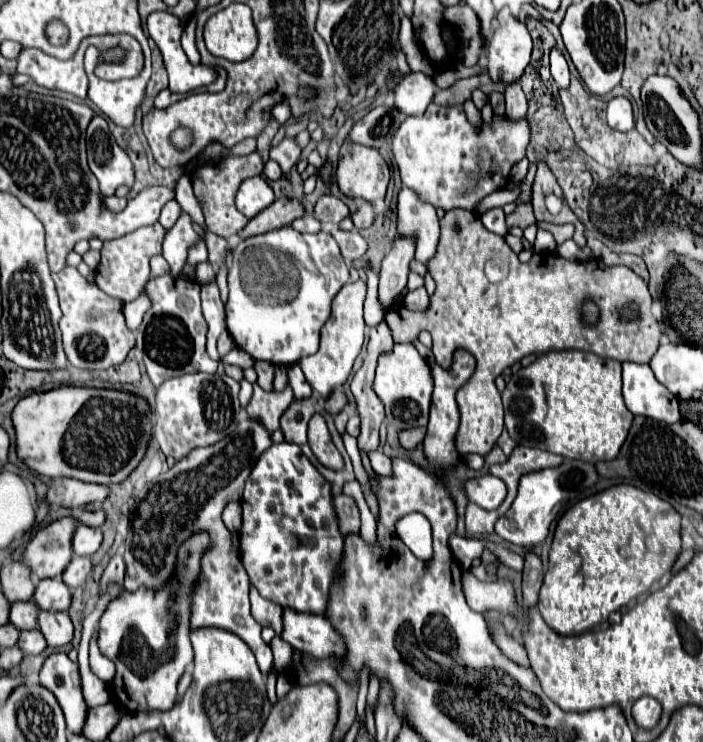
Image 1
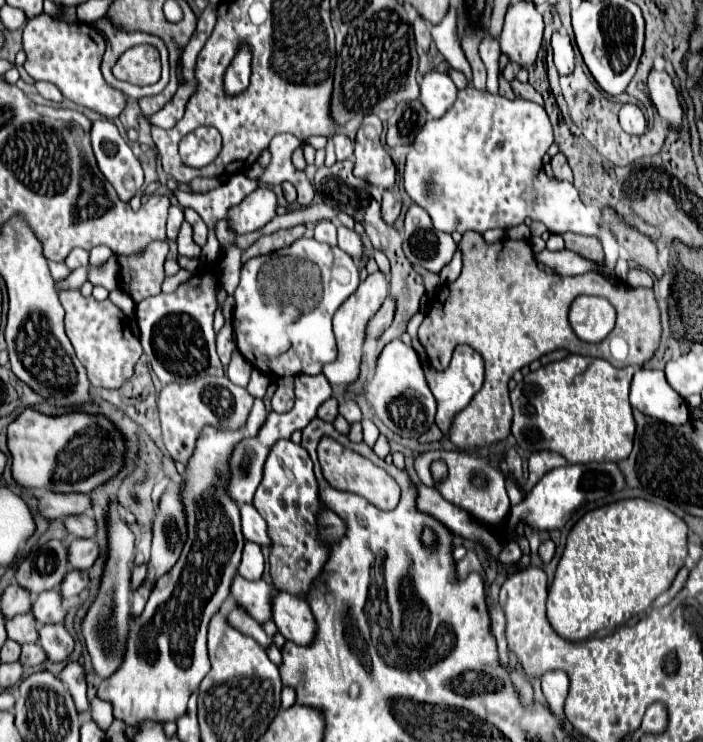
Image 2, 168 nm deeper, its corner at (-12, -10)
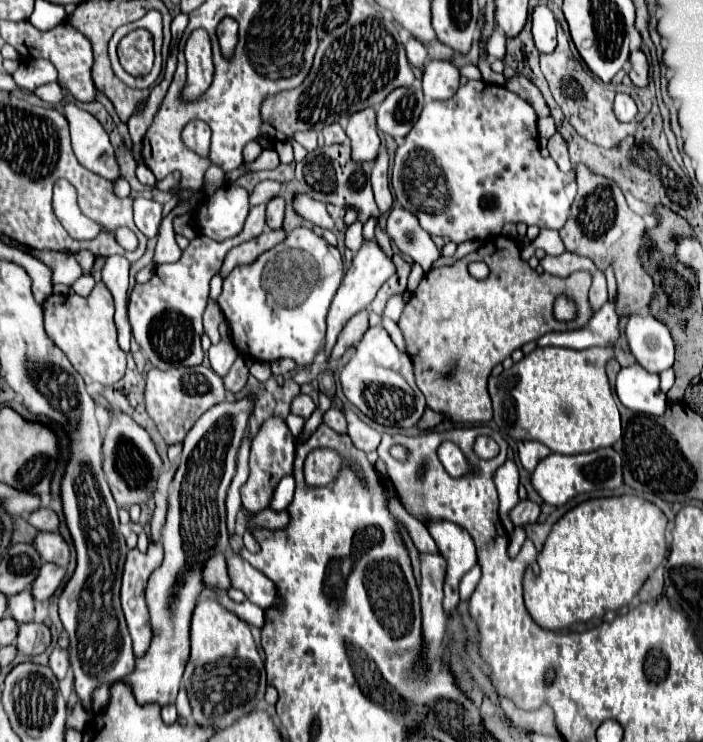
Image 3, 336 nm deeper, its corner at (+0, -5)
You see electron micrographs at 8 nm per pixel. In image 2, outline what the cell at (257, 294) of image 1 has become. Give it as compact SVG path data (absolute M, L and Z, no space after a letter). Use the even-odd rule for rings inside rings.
M300 238L292 246L280 248L272 254L256 256L242 264L242 276L240 284L234 292L236 306L234 306L234 334L236 334L236 346L242 352L242 356L260 372L264 374L276 374L282 376L298 376L298 374L320 374L322 366L332 362L336 358L336 342L332 332L332 316L342 306L342 302L358 288L358 268L354 266L354 260L338 252L336 248L328 248L326 244L320 244L312 238ZM300 260L314 264L320 272L320 292L318 294L292 294L294 288L306 288L306 278L302 282L302 268Z

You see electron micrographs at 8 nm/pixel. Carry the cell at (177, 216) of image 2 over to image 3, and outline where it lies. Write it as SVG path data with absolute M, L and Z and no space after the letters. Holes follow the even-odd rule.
M134 197L132 203L134 209L134 223L136 227L148 237L156 237L158 235L158 227L162 221L162 205L152 201L152 199L144 199L144 197Z

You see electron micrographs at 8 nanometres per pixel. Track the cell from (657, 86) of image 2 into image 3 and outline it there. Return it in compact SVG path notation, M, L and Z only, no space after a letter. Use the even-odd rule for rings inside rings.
M632 51L630 57L630 79L634 85L638 87L646 87L648 85L648 61L646 61L646 55L642 51Z

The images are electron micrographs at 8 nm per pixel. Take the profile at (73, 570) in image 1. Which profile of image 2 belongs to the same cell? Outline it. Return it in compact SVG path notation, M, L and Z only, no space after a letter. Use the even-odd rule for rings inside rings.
M70 570L62 582L62 588L60 588L60 594L62 598L70 598L70 596L78 596L86 586L88 586L90 578L88 578L88 572L86 570Z

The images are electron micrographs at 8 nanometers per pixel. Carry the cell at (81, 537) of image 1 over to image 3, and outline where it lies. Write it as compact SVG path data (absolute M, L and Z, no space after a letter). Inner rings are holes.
M40 531L40 533L36 533L32 545L38 551L38 555L48 563L66 567L70 561L70 549L68 549L68 545L60 533Z

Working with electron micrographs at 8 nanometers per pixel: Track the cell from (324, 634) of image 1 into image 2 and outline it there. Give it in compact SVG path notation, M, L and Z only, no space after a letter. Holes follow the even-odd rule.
M272 592L272 614L278 626L278 632L298 646L308 646L316 638L316 618L308 602L292 594Z

